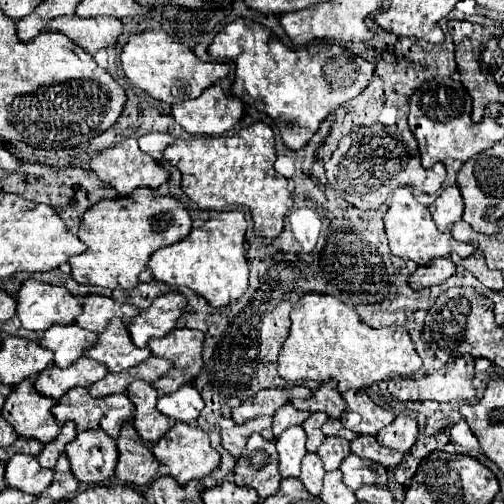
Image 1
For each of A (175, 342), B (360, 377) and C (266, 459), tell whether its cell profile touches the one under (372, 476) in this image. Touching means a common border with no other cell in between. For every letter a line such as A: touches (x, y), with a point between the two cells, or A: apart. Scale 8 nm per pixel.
A: apart
B: apart
C: apart

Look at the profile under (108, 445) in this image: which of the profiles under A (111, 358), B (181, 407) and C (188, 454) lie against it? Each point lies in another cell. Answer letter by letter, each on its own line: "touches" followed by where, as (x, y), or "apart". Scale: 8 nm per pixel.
A: apart
B: apart
C: apart

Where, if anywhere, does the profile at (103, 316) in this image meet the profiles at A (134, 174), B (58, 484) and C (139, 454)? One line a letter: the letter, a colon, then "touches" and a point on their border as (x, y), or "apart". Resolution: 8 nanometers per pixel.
A: apart
B: apart
C: apart

